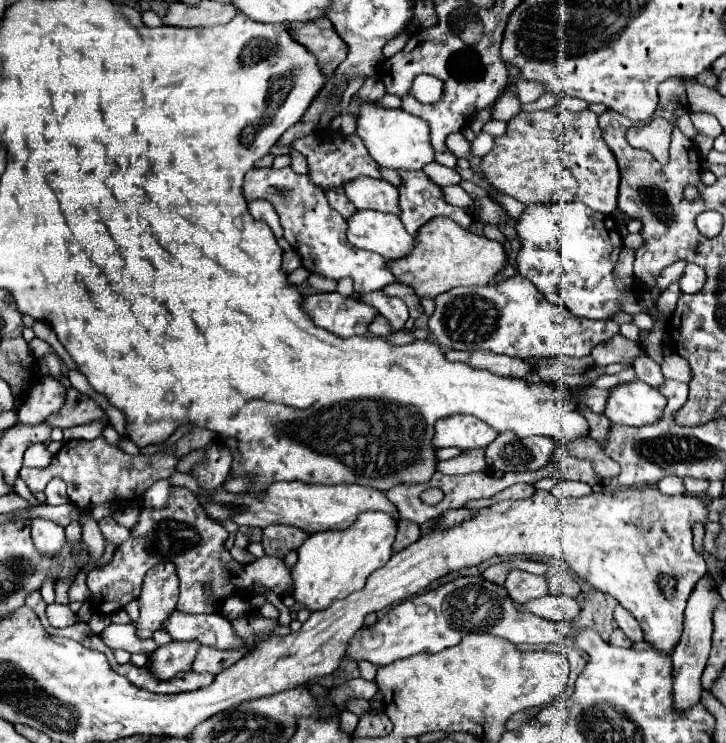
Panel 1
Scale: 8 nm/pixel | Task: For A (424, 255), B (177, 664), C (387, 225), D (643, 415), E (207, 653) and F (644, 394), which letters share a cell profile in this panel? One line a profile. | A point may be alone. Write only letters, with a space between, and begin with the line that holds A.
A
B
C
D F
E

